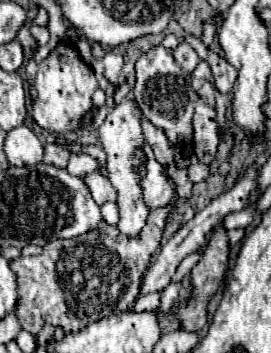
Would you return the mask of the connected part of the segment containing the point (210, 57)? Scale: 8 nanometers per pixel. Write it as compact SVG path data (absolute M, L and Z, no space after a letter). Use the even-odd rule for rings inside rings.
M187 36L184 41L190 42L196 48L198 56L209 63L210 68L212 68L212 76L214 76L214 86L222 94L230 92L234 82L236 82L236 76L238 76L236 68L232 68L232 64L228 64L224 58L220 58L218 54L205 47L200 39L194 36Z

